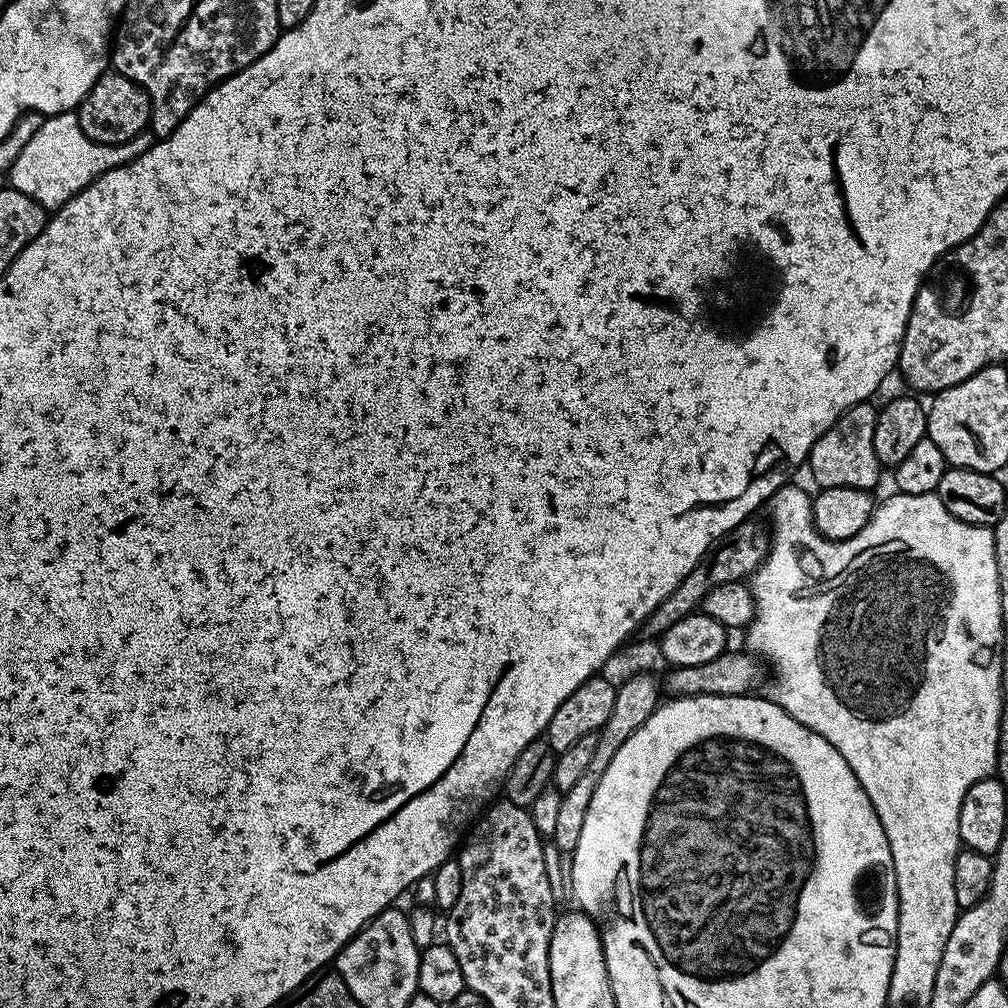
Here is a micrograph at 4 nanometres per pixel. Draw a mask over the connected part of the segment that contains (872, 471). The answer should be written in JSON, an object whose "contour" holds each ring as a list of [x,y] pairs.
{"contour":[[[872,402],[855,404],[847,408],[830,430],[814,442],[806,461],[806,468],[812,471],[820,488],[863,488],[875,489],[880,480],[882,466],[878,462],[878,454],[874,454],[874,430],[876,429],[877,405]]]}

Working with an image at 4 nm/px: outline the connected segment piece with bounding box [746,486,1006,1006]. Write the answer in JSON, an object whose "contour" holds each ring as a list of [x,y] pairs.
{"contour":[[[780,488],[770,501],[772,524],[770,523],[770,547],[768,557],[758,571],[750,577],[755,616],[746,628],[747,651],[769,660],[776,667],[776,681],[766,691],[772,700],[790,718],[802,722],[811,732],[817,732],[850,766],[858,778],[866,798],[882,822],[882,830],[890,842],[890,858],[894,862],[894,878],[900,899],[898,934],[896,935],[896,957],[894,970],[888,987],[888,1004],[927,1005],[934,990],[934,978],[938,978],[938,962],[942,962],[942,950],[946,950],[946,938],[954,930],[961,909],[954,898],[954,862],[962,850],[958,818],[962,810],[962,798],[974,782],[987,780],[995,773],[998,762],[998,734],[1002,714],[1002,654],[1006,651],[1006,633],[1002,630],[1002,606],[998,606],[998,566],[994,562],[995,538],[991,527],[967,524],[942,506],[935,492],[906,496],[895,494],[884,505],[877,507],[866,526],[849,540],[827,540],[816,530],[812,520],[813,497],[800,488]]]}

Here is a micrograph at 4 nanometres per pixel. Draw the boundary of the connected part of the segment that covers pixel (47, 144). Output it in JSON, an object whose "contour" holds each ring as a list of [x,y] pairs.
{"contour":[[[60,112],[47,117],[42,128],[20,152],[8,171],[9,183],[20,193],[34,198],[45,210],[53,212],[103,173],[140,157],[155,141],[151,131],[145,130],[126,143],[98,144],[81,130],[77,113]]]}

